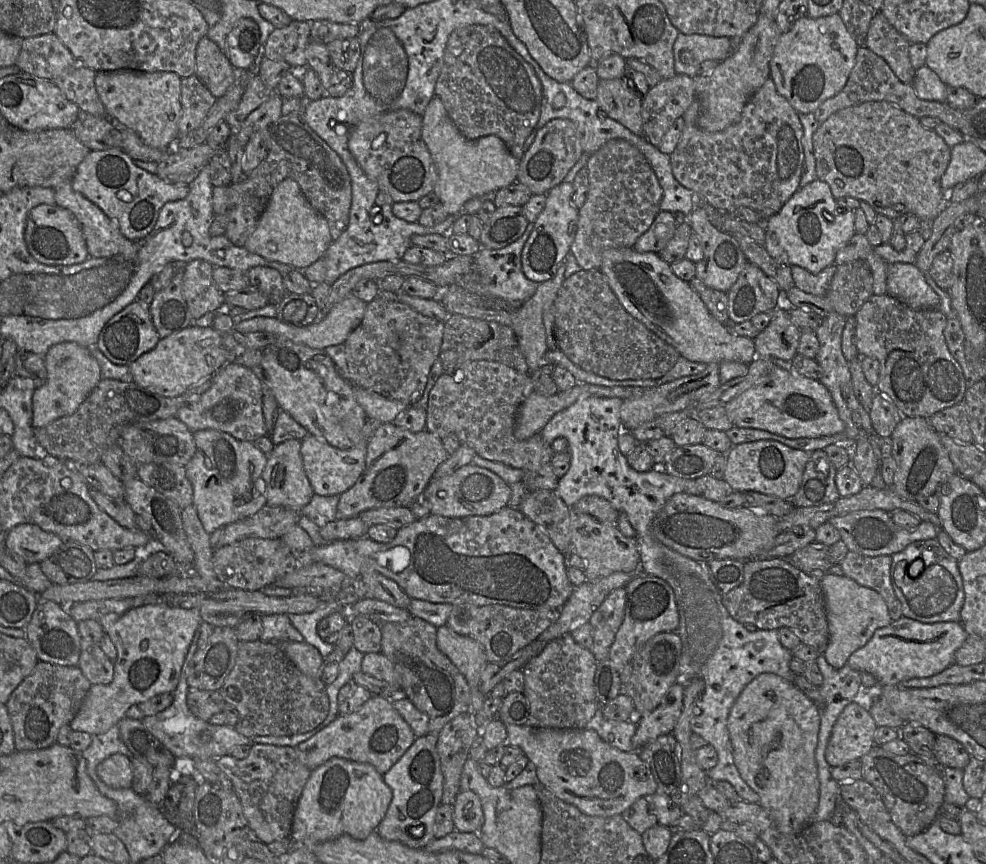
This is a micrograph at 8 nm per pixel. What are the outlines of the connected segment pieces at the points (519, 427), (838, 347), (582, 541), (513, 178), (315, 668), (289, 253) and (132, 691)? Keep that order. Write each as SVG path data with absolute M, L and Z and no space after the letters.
M577 383L573 388L559 391L553 396L544 396L533 391L520 405L516 414L514 436L526 440L540 433L549 420L558 412L576 401L588 397L633 399L640 397L644 387L603 387L594 384Z
M830 313L826 317L822 318L821 324L815 330L815 334L819 341L819 351L815 360L822 369L822 376L820 378L820 382L827 388L827 390L831 394L833 402L838 410L838 415L845 424L844 433L831 436L822 436L818 438L789 439L765 430L740 428L734 426L728 431L725 431L726 435L731 440L733 446L758 440L773 440L783 443L788 447L806 452L823 450L825 447L832 444L843 446L850 452L853 450L853 447L856 443L856 439L859 436L865 436L862 434L861 430L861 411L864 410L864 408L855 397L851 372L849 370L849 362L845 359L844 354L842 352L842 333L845 327L845 321L846 317L838 313Z
M573 513L570 523L572 550L584 560L587 581L596 581L615 572L638 571L641 566L635 538L624 536L616 525L605 524L584 513Z
M436 94L422 115L422 138L437 171L433 193L450 216L457 214L467 201L517 181L519 159L509 152L503 140L495 135L466 138L453 123Z
M284 640L277 645L302 673L320 679L323 656L317 648L306 641Z
M286 178L273 190L244 247L266 260L305 269L323 257L332 242L326 218L311 206L299 184L291 178Z
M166 604L132 608L124 614L108 613L98 622L117 649L113 680L109 684L92 684L78 712L69 722L75 731L90 735L106 733L125 717L132 705L138 705L161 693L173 693L195 631L202 622L196 609Z

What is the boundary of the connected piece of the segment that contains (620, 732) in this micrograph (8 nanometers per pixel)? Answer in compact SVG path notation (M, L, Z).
M598 709L585 729L596 731L603 741L623 752L638 752L639 749L633 745L632 738L641 717L642 715L635 714L627 721L613 721L604 718Z

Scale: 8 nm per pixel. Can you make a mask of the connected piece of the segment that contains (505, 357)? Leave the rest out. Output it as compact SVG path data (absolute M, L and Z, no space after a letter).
M449 314L444 324L439 359L445 373L451 374L468 361L491 360L506 364L516 371L531 377L531 369L520 350L516 334L510 326L496 321L466 317L461 314Z

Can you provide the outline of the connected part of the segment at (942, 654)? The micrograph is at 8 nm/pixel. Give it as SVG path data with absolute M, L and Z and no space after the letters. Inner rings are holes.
M902 616L877 629L865 646L850 655L846 665L874 675L880 686L895 686L909 679L933 676L953 665L956 651L968 637L960 622L925 624Z

